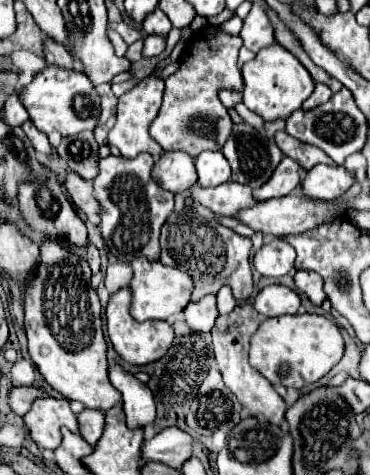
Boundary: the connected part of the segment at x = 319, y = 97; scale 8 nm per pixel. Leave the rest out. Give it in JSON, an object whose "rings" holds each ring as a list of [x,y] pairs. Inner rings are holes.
{"rings":[[[315,84],[315,90],[313,90],[313,94],[303,102],[303,108],[305,110],[311,110],[311,108],[315,108],[315,106],[321,106],[323,102],[327,102],[329,98],[331,98],[331,90],[329,90],[329,86],[325,86],[325,84]]]}

